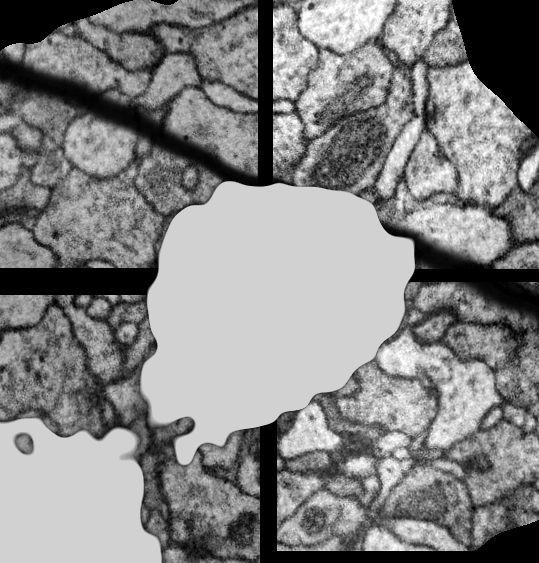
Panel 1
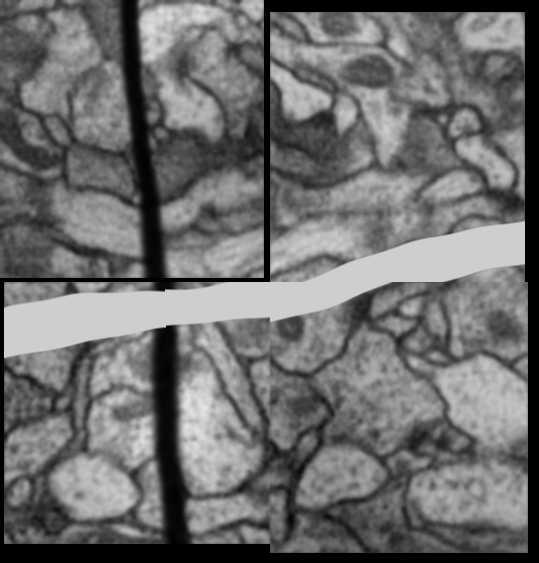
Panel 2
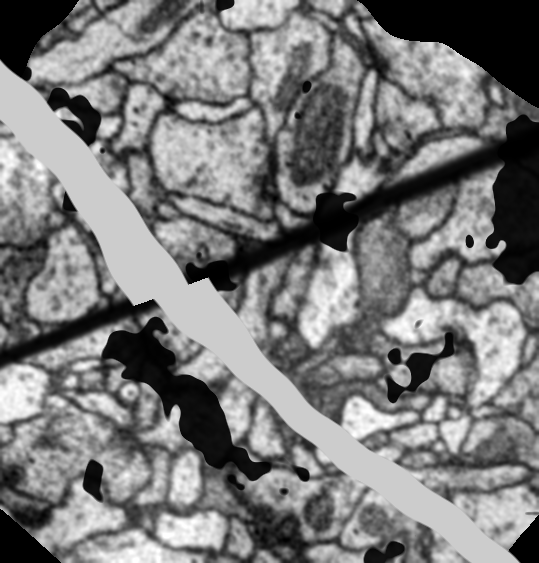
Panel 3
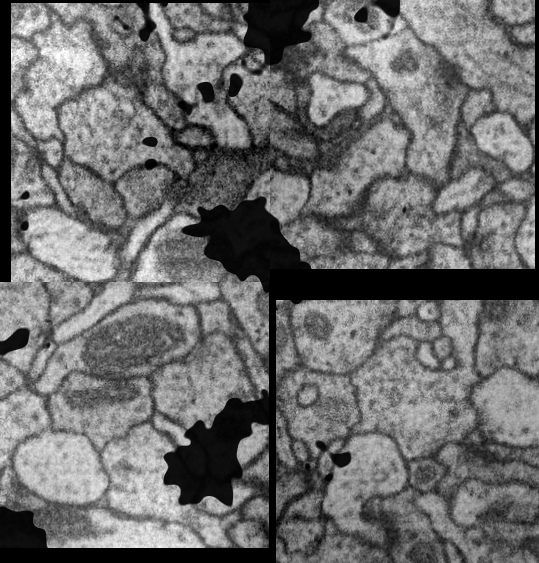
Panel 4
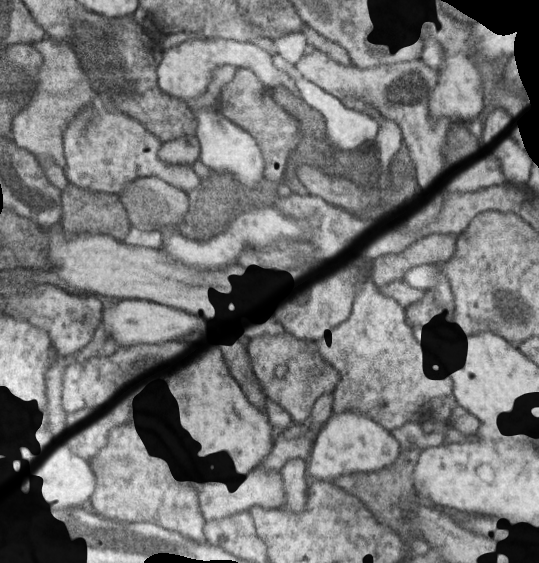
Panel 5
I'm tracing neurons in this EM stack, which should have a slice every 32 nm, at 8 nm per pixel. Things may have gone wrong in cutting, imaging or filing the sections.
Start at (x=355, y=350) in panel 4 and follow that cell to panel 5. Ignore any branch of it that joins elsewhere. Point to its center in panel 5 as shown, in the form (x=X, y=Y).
(x=310, y=299)

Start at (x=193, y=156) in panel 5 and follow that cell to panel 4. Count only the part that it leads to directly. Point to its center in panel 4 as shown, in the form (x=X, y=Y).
(x=192, y=138)

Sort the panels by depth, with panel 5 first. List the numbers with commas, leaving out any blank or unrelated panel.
5, 2, 3, 1, 4

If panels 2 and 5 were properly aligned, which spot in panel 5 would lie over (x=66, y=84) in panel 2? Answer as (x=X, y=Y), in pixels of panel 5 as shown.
(x=57, y=119)

